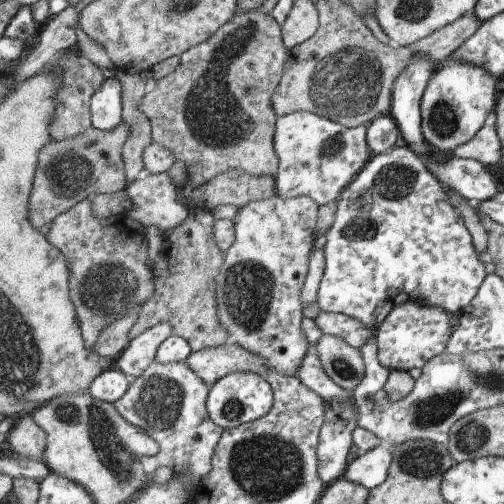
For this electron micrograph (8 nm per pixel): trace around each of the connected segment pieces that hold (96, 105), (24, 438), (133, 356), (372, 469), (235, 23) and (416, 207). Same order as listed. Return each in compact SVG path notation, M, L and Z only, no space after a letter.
M116 73L110 74L106 84L94 94L92 110L94 125L100 130L112 132L124 124L124 85Z
M26 413L24 418L20 418L19 425L10 431L8 438L12 453L40 462L46 458L48 441L46 430L38 424L33 413Z
M170 322L160 323L152 327L140 338L135 338L124 350L121 357L116 358L114 366L124 372L129 379L140 378L158 358L162 344L174 334L174 327Z
M380 444L360 454L346 466L343 477L363 486L366 490L372 490L386 480L390 462L392 462L392 448L389 445Z
M250 10L250 12L239 13L232 18L228 24L225 24L208 42L203 42L196 48L191 48L182 56L182 64L176 72L170 76L164 77L162 80L152 83L148 96L142 100L140 110L144 114L148 114L154 126L154 141L175 151L177 156L176 164L170 171L170 176L174 178L176 186L178 186L178 200L180 204L187 207L194 207L198 204L194 194L199 194L204 186L208 186L210 182L214 182L219 174L227 173L228 170L242 169L248 171L248 174L257 177L276 177L280 170L280 156L275 146L275 136L279 124L279 115L275 110L275 94L283 80L284 73L287 70L287 62L291 58L291 49L286 46L284 38L282 38L282 24L274 18L271 13L265 14L262 10Z
M380 115L368 124L367 143L372 157L336 200L334 222L325 232L326 272L317 292L318 306L323 311L356 318L374 330L374 336L359 349L365 364L364 382L352 393L359 408L373 403L391 371L378 362L376 334L392 309L403 302L427 301L458 315L476 296L486 278L484 263L487 260L477 254L464 219L446 199L443 186L426 170L424 160L401 142L398 126L390 115Z

